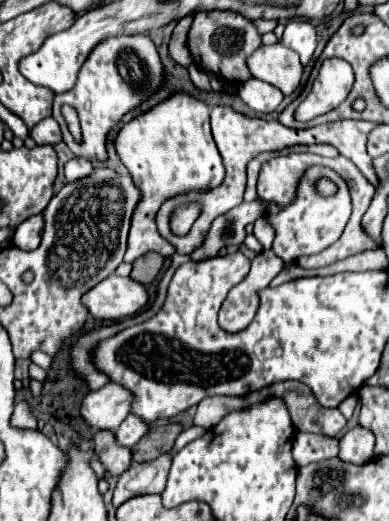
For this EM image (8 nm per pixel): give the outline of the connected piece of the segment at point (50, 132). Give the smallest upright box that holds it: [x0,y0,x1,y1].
[30,118,62,144]

